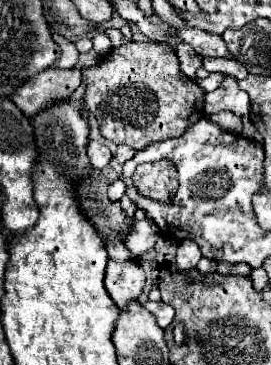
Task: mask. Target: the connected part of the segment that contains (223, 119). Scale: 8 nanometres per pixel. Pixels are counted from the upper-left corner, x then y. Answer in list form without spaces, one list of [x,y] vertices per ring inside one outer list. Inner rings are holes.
[[[225,111],[225,113],[215,113],[215,115],[207,115],[207,119],[213,121],[213,123],[217,123],[221,129],[225,129],[225,131],[229,131],[229,133],[235,133],[235,135],[239,135],[241,129],[243,129],[241,119],[235,117],[233,113],[229,113],[229,111]]]

